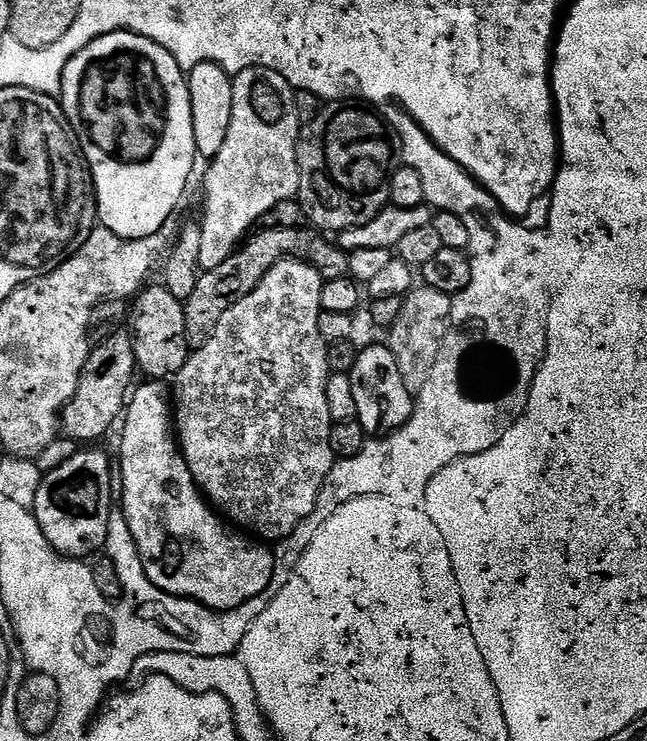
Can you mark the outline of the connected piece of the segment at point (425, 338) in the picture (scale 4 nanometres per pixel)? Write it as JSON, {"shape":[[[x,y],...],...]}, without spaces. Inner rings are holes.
{"shape":[[[423,286],[413,287],[402,299],[402,310],[398,318],[392,323],[391,328],[387,329],[386,346],[394,354],[398,370],[402,373],[402,382],[406,390],[410,390],[413,398],[420,395],[422,386],[426,386],[434,370],[435,359],[443,344],[444,335],[447,334],[452,302],[453,297],[442,294],[442,290]]]}

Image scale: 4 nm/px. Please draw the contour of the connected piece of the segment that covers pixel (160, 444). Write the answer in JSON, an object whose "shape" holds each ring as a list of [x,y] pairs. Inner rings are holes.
{"shape":[[[145,382],[131,393],[127,401],[122,416],[124,437],[120,440],[120,464],[118,460],[118,480],[124,483],[124,516],[137,543],[142,566],[154,586],[172,596],[196,600],[214,611],[230,611],[264,593],[277,575],[276,558],[271,547],[253,542],[247,535],[229,526],[204,499],[174,435],[174,412],[169,401],[168,404],[164,401],[167,396],[169,399],[167,383]]]}

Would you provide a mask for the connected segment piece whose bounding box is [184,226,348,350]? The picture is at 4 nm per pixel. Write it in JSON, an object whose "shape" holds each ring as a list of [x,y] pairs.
{"shape":[[[311,226],[303,228],[269,228],[261,227],[253,231],[241,243],[236,251],[222,262],[222,266],[214,266],[209,272],[201,271],[198,278],[198,286],[194,286],[194,294],[184,301],[184,313],[186,314],[186,338],[189,349],[200,348],[210,338],[212,331],[218,326],[222,314],[230,310],[246,294],[250,294],[270,274],[278,262],[287,260],[306,260],[320,274],[321,281],[333,280],[348,276],[348,252],[341,248],[339,243],[328,240],[329,237],[323,231]]]}

